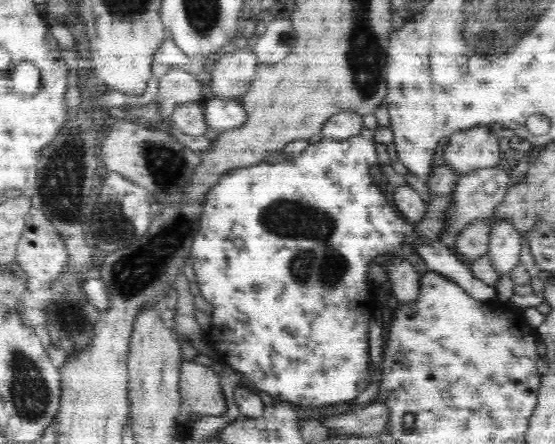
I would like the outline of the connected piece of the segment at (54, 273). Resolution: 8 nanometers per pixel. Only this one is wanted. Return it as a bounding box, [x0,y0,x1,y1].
[16,209,66,291]

